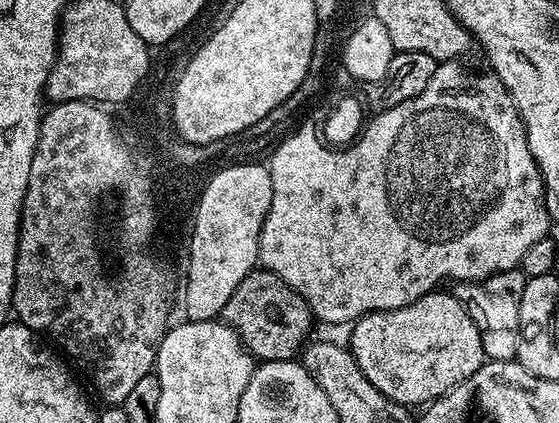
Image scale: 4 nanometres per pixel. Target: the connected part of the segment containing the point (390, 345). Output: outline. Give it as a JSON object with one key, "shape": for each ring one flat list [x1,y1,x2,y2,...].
{"shape":[[440,292,422,295,406,307,366,313,351,326,350,350,358,367,382,395,400,405,435,401,474,375,486,360,480,329,464,304,451,292]]}

